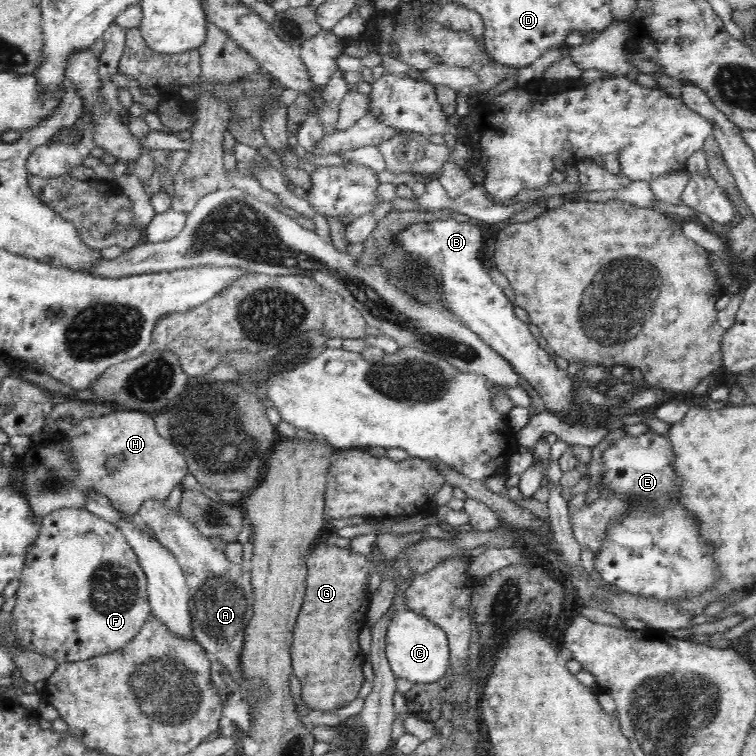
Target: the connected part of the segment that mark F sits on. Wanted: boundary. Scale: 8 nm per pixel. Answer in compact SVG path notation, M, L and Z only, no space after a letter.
M64 508L42 517L39 537L26 555L19 581L11 612L17 621L17 640L30 651L51 656L58 663L88 660L124 648L141 631L151 613L147 576L137 552L122 531L87 509Z

